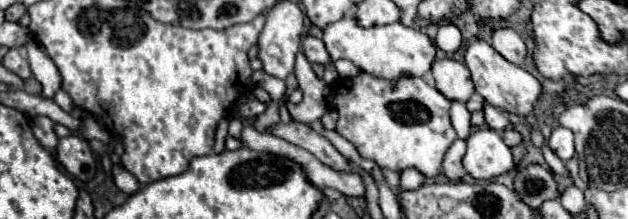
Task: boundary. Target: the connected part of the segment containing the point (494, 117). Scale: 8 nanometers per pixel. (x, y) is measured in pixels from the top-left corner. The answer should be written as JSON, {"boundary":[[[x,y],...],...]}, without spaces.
{"boundary":[[[485,105],[485,107],[483,107],[483,113],[485,113],[485,123],[487,123],[491,129],[499,131],[499,133],[509,125],[509,119],[507,119],[497,107]]]}

